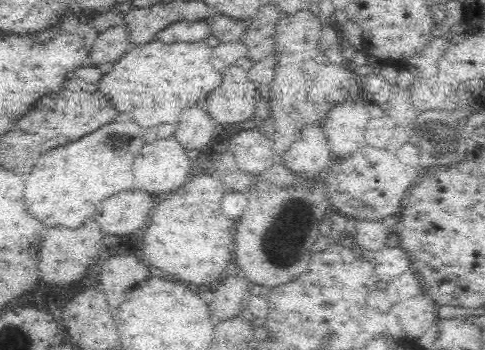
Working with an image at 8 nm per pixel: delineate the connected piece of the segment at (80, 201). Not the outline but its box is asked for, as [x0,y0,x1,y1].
[25,120,143,228]

